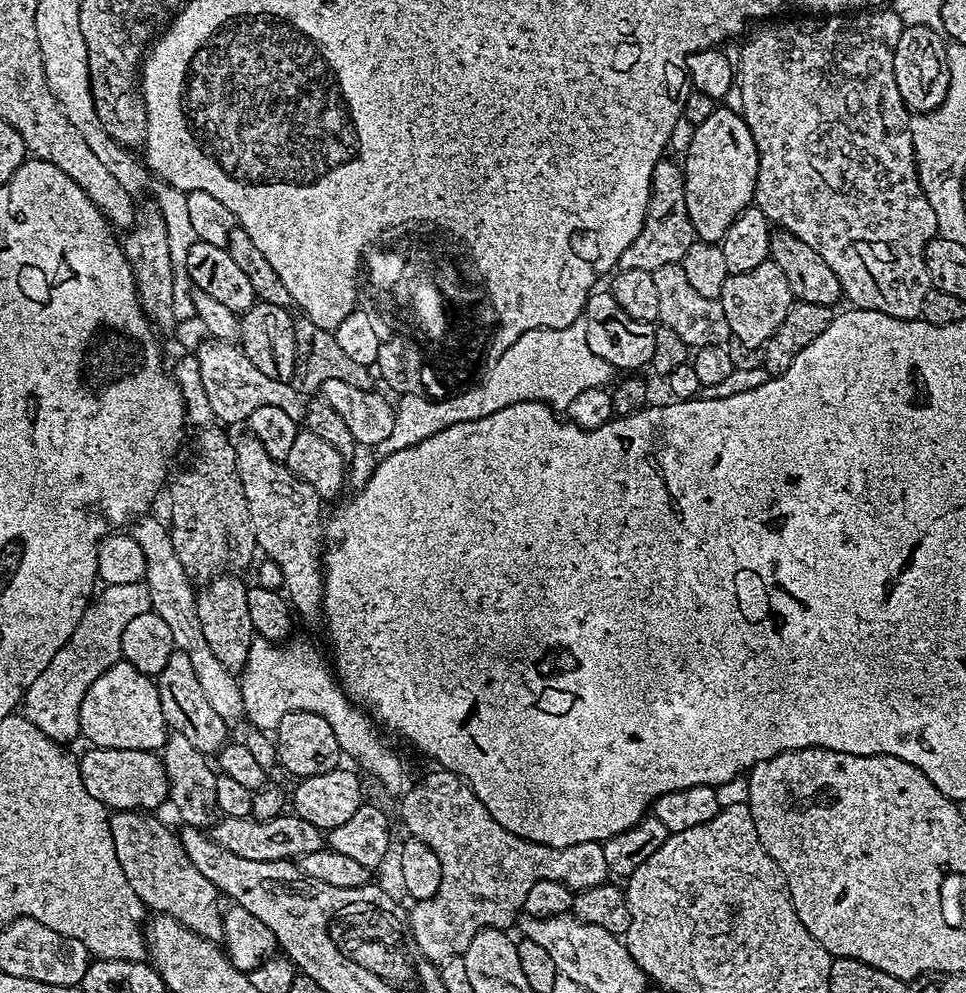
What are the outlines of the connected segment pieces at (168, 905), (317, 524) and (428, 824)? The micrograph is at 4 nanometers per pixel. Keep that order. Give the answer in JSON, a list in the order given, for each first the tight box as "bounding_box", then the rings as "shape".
[{"bounding_box":[109,810,224,941],"shape":[[[137,810],[116,812],[109,819],[114,854],[118,854],[118,866],[122,866],[126,882],[130,882],[134,894],[138,894],[145,909],[172,916],[204,940],[223,941],[224,913],[214,882],[205,878],[199,872],[198,866],[190,862],[179,835],[175,831],[171,832],[162,821],[155,820],[152,816],[155,815]]]},{"bounding_box":[235,434,324,623],"shape":[[[244,434],[239,441],[235,441],[236,469],[238,478],[242,482],[242,494],[246,494],[246,510],[248,521],[252,527],[252,537],[256,539],[256,548],[264,551],[267,559],[273,560],[284,575],[283,591],[291,607],[300,614],[306,623],[319,621],[324,607],[324,573],[322,571],[322,516],[320,520],[320,504],[322,498],[308,482],[302,482],[281,461],[270,458],[258,442],[258,438],[251,434]]]},{"bounding_box":[398,771,609,962],"shape":[[[435,771],[426,773],[417,784],[415,781],[398,800],[400,820],[408,827],[407,835],[411,839],[426,842],[426,846],[434,850],[438,863],[442,866],[442,882],[438,886],[438,894],[434,894],[434,898],[415,901],[408,912],[408,929],[412,931],[418,950],[422,950],[428,960],[443,962],[463,957],[474,934],[484,928],[511,929],[511,924],[513,923],[513,927],[521,915],[526,894],[530,894],[530,886],[534,886],[536,882],[562,882],[568,888],[581,892],[609,879],[606,854],[601,841],[578,842],[578,846],[555,848],[518,838],[518,834],[510,834],[510,830],[494,822],[490,810],[482,806],[472,787],[461,777],[452,772]]]}]

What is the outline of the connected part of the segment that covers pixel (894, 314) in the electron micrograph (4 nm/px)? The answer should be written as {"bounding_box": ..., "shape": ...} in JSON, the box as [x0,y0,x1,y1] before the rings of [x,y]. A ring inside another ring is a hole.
{"bounding_box":[734,10,936,320],"shape":[[[860,10],[855,14],[828,14],[821,18],[816,14],[801,15],[801,20],[780,20],[764,22],[760,28],[740,48],[740,57],[734,60],[736,70],[735,87],[742,94],[742,106],[739,111],[744,117],[746,126],[750,126],[750,134],[754,134],[754,142],[758,146],[758,178],[756,179],[755,207],[766,214],[773,225],[783,231],[794,234],[806,242],[813,250],[822,254],[822,262],[838,274],[841,293],[852,299],[851,303],[858,308],[878,310],[882,314],[890,314],[890,318],[915,320],[922,310],[922,298],[926,298],[932,287],[930,274],[926,270],[924,251],[926,246],[936,237],[936,219],[934,210],[926,198],[920,185],[916,169],[916,155],[912,141],[912,122],[910,113],[902,102],[902,94],[898,94],[898,82],[894,82],[894,46],[898,46],[898,38],[906,27],[905,21],[893,10]]]}

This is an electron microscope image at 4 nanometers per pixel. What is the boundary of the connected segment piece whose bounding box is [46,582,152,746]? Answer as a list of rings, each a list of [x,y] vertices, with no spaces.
[[[147,583],[105,584],[99,589],[98,595],[89,603],[82,614],[74,634],[50,658],[50,666],[46,673],[48,680],[48,724],[46,733],[57,745],[67,745],[67,740],[77,739],[80,736],[80,707],[86,692],[110,666],[114,666],[122,659],[121,646],[123,630],[134,618],[140,614],[152,611],[150,594]]]

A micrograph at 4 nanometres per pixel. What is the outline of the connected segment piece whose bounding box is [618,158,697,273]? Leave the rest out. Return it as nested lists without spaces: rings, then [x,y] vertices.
[[[671,158],[662,159],[658,162],[658,166],[654,166],[652,189],[646,206],[646,218],[642,222],[642,230],[638,234],[638,238],[634,238],[634,242],[630,242],[630,246],[626,246],[626,250],[622,250],[622,258],[618,265],[619,271],[646,270],[652,273],[654,270],[658,270],[658,266],[679,264],[686,254],[686,250],[690,250],[690,246],[694,243],[697,243],[696,231],[690,222],[690,210],[686,210],[686,186],[684,185],[683,167],[677,161],[675,164]]]

